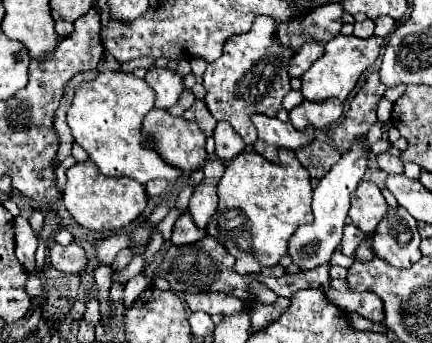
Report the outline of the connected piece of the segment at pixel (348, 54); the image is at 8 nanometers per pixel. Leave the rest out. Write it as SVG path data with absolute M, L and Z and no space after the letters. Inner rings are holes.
M336 35L332 41L326 43L326 53L312 63L312 67L302 75L302 93L308 101L326 101L326 99L340 99L344 101L350 91L356 87L360 75L378 59L380 47L384 39L380 37L368 37L368 39L358 39L354 35Z

